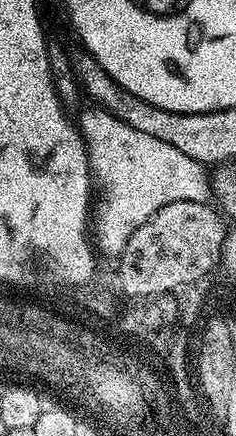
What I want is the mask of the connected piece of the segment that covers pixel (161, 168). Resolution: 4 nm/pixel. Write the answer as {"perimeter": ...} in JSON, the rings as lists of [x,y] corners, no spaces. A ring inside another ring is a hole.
{"perimeter":[[[89,109],[83,112],[80,126],[88,139],[90,176],[96,191],[92,202],[92,238],[101,253],[103,250],[111,260],[117,260],[146,214],[152,215],[173,202],[206,202],[212,194],[212,178],[203,163],[184,156],[172,144],[140,132],[140,128],[129,126],[112,116],[112,112]]]}

